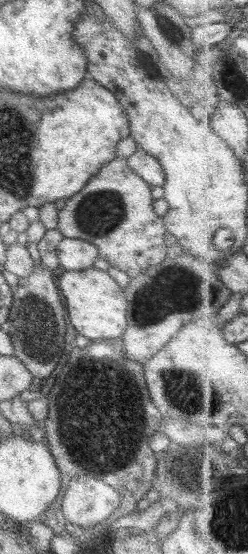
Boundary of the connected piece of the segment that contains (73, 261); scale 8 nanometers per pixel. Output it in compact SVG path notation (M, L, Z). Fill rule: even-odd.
M63 237L55 250L60 271L80 271L89 268L98 258L96 246L78 238Z

